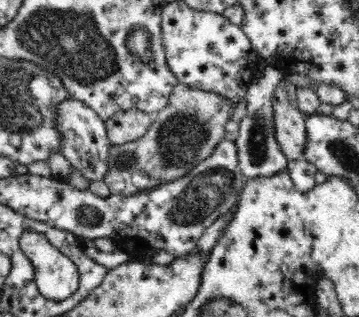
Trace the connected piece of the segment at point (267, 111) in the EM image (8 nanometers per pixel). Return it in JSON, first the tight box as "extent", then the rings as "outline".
{"extent":[233,66,289,179],"outline":[[[268,66],[260,77],[252,82],[246,99],[246,115],[239,124],[239,135],[233,141],[237,146],[238,168],[244,179],[260,176],[273,176],[288,168],[289,159],[282,152],[281,146],[275,137],[273,93],[284,74]]]}

